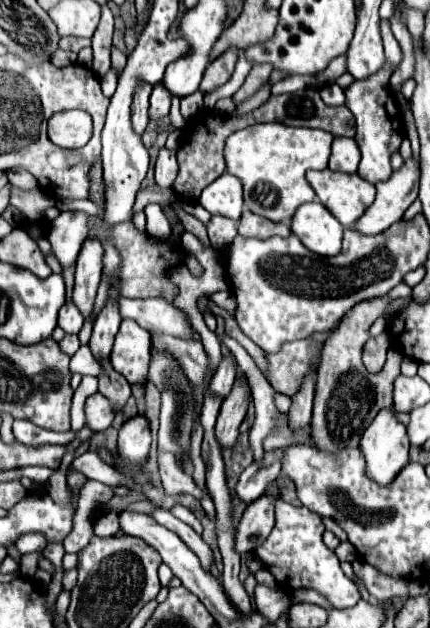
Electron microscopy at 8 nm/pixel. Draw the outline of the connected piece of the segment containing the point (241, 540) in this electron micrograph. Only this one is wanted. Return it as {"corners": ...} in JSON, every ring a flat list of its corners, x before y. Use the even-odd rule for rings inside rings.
{"corners":[[263,493,257,501,249,503,249,507,241,517,241,523,237,525,235,543,239,553,249,553,267,539,267,535,275,525,273,505,277,499,279,499,277,493,271,493,271,495]]}

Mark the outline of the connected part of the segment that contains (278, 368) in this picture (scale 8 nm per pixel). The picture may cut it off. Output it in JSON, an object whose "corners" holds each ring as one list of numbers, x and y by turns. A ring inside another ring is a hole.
{"corners":[[293,341,285,343,279,353,267,355,269,359,269,383,275,391,293,395,301,385,301,379,311,371,313,357,319,357,321,343,317,341]]}

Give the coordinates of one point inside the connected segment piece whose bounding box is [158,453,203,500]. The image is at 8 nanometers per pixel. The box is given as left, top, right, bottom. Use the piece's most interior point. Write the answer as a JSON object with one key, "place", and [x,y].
{"place":[175,481]}

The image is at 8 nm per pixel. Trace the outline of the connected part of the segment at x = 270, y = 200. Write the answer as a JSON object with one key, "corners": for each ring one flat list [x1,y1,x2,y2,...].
{"corners":[[281,123,253,125,235,131,225,141,227,171,241,179,245,205,251,213,269,221,289,221,295,209,315,199,315,191,305,179,307,169,325,169,331,155,333,135,321,129,285,127]]}

